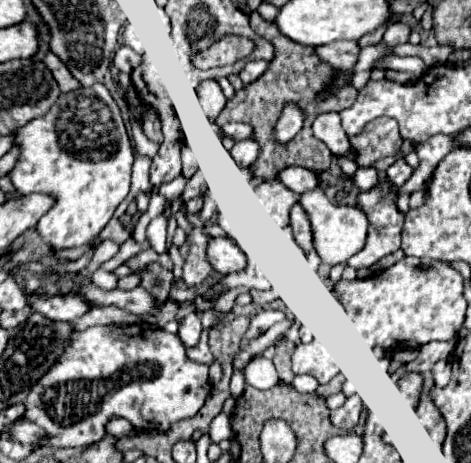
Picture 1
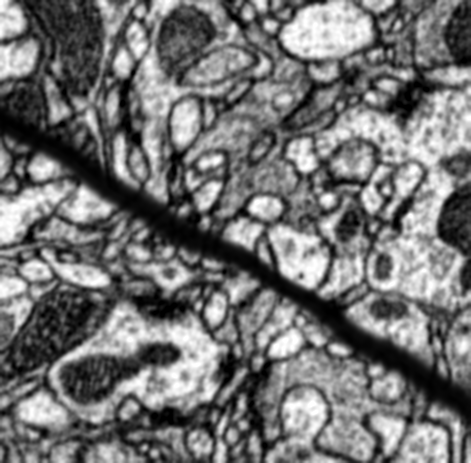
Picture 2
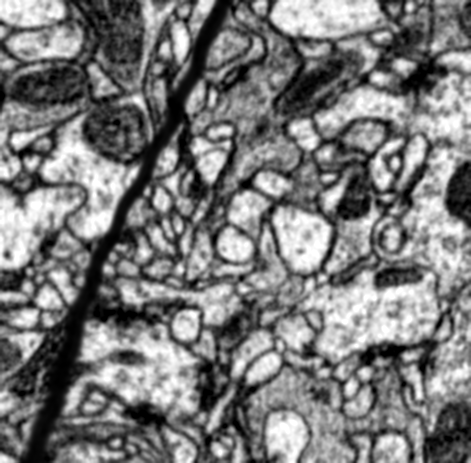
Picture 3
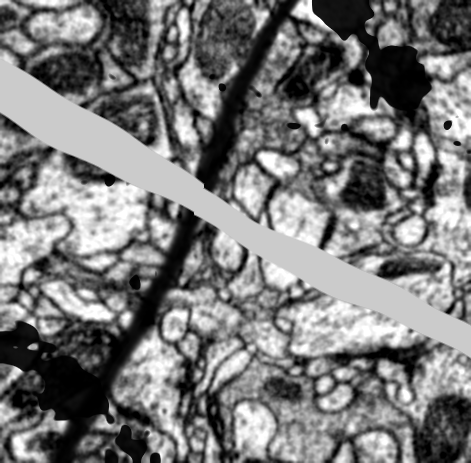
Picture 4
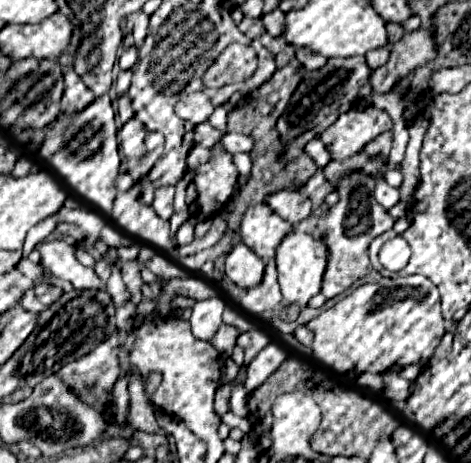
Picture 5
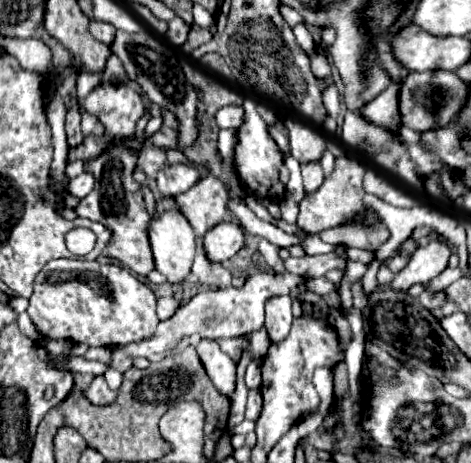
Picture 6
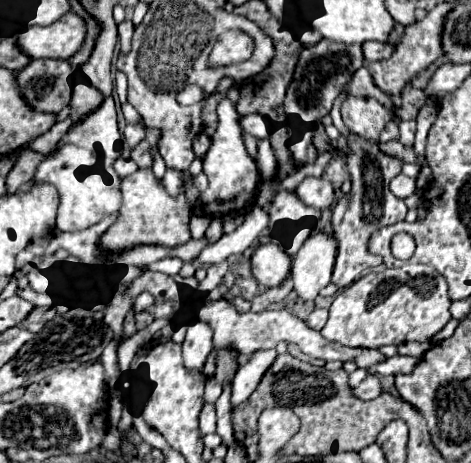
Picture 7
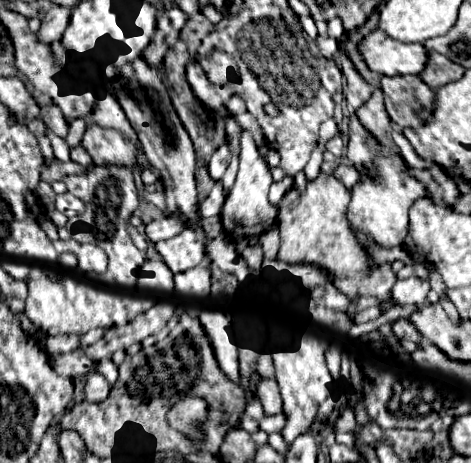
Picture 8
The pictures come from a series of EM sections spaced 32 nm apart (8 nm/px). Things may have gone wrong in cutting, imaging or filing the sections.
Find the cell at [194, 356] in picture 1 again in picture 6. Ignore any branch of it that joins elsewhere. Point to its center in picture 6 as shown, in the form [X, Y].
[259, 342]

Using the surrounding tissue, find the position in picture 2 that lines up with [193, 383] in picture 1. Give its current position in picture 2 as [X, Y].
[214, 364]

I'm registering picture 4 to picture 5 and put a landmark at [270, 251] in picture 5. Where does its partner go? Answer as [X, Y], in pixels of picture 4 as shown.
[263, 210]

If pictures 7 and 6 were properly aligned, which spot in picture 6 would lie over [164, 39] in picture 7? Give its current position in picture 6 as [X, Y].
[271, 58]

